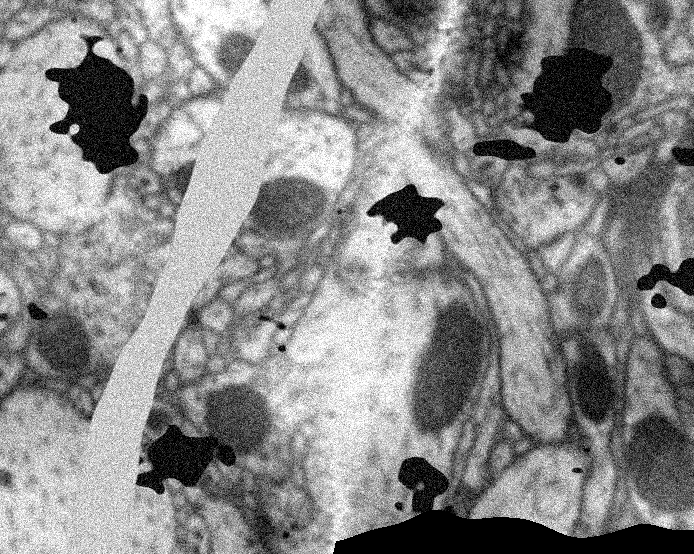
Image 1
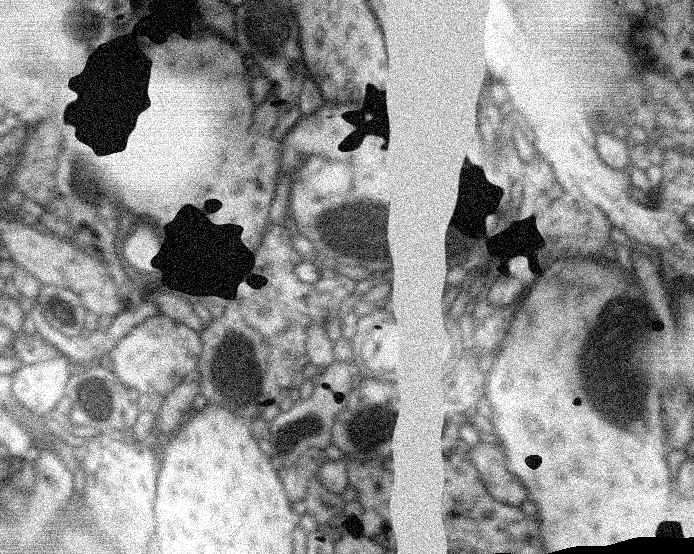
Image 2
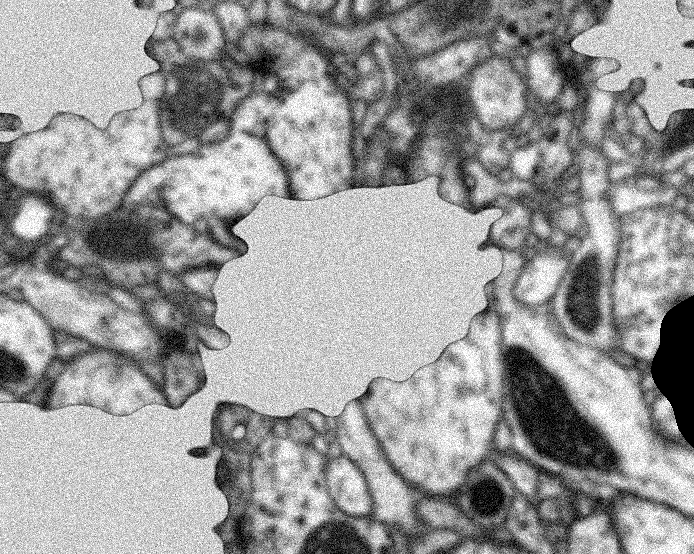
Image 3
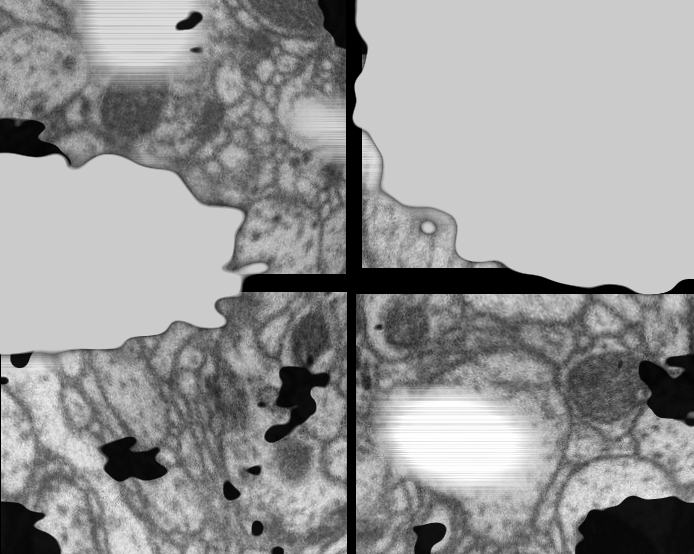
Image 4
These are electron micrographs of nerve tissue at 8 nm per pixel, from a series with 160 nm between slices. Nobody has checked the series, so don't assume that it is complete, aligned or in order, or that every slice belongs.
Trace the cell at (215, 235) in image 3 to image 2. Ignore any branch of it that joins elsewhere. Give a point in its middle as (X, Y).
(370, 193)

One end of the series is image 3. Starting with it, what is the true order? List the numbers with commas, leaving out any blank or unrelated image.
3, 4, 2, 1

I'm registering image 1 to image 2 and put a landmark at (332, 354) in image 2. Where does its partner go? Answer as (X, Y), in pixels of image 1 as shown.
(197, 337)

